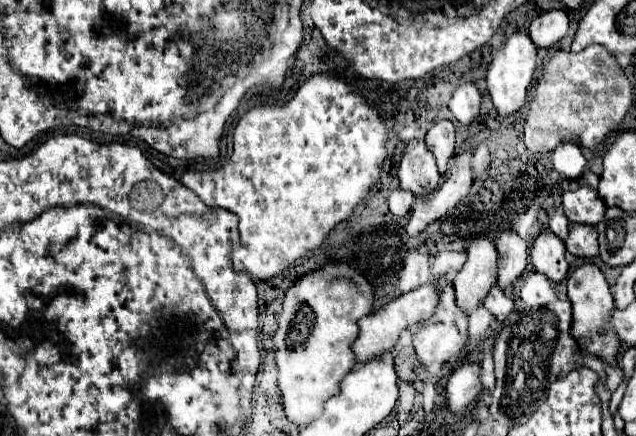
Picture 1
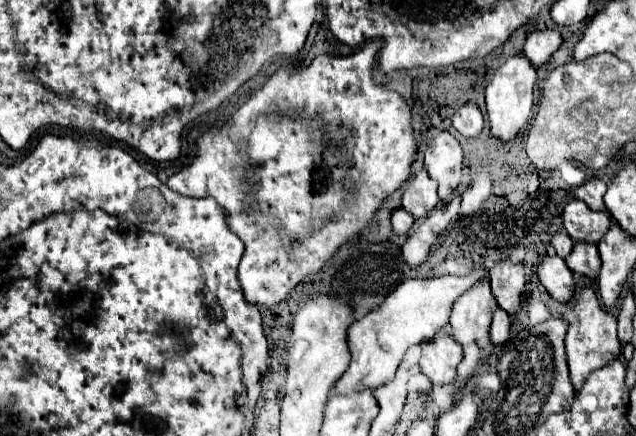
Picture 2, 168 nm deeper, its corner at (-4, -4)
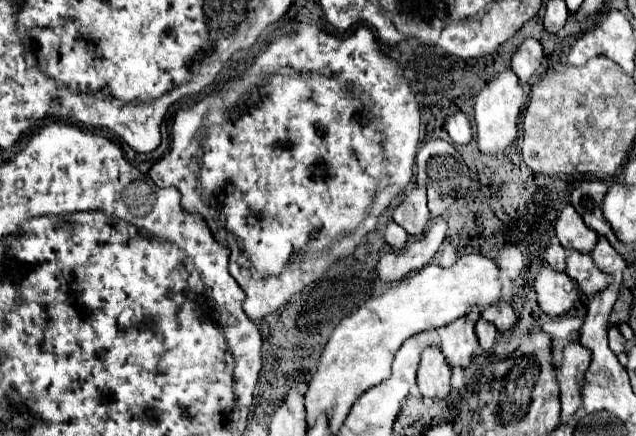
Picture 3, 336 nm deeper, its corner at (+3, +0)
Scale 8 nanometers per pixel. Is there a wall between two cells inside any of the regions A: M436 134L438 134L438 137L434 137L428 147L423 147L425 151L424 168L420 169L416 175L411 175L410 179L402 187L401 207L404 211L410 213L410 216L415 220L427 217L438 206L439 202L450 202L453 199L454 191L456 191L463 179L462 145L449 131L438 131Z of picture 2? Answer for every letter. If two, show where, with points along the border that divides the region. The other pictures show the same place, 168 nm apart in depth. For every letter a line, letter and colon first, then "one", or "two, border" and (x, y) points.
A: two, border (424, 166), (426, 172), (437, 183), (436, 192), (439, 201)

